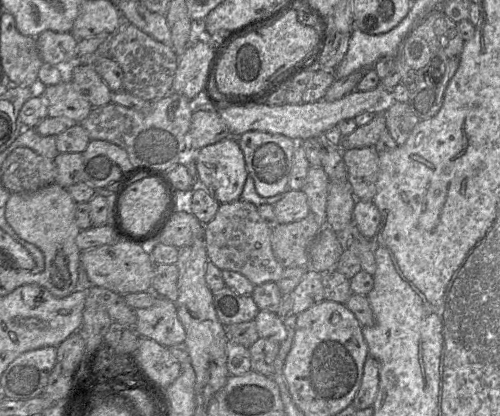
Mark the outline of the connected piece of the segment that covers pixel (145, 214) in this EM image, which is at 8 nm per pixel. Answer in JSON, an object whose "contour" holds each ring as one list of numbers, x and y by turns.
{"contour":[[143,177,127,187,119,200,118,221,122,229,143,234,158,219,166,204,166,193,160,182]]}

